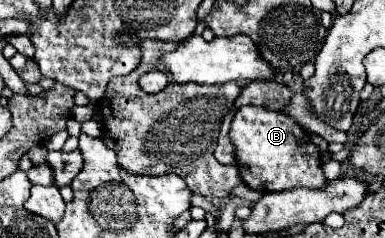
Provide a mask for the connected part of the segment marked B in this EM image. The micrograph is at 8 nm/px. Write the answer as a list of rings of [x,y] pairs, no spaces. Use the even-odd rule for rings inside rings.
[[[262,106],[240,108],[230,126],[230,140],[242,182],[252,190],[278,192],[296,186],[318,190],[328,182],[322,172],[320,148],[310,140],[310,134],[284,112]]]

